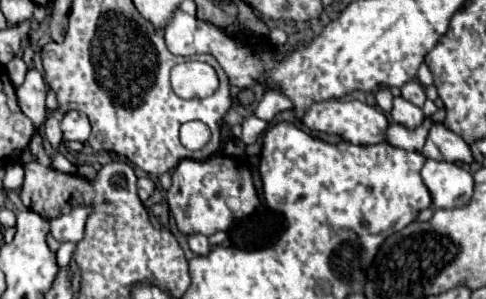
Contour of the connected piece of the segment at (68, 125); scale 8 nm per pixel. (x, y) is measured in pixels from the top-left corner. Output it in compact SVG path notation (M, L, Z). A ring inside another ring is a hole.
M70 111L62 119L64 141L86 141L90 137L90 121L82 111Z

